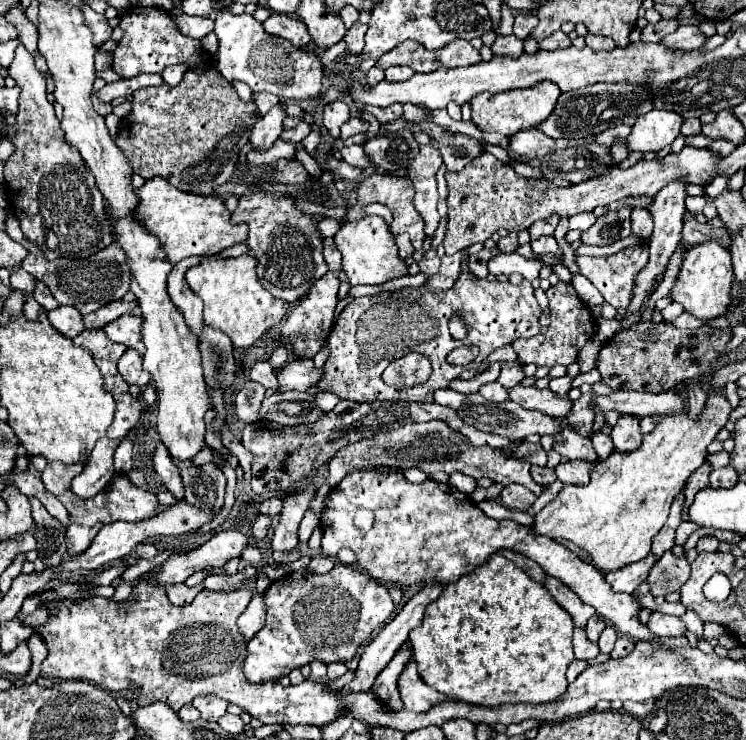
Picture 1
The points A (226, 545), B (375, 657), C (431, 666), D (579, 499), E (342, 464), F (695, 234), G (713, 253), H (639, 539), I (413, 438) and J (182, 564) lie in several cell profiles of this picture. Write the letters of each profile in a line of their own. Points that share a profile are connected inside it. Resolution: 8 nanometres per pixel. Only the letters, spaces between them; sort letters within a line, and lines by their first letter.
A J
B
C
D H
E I
F
G

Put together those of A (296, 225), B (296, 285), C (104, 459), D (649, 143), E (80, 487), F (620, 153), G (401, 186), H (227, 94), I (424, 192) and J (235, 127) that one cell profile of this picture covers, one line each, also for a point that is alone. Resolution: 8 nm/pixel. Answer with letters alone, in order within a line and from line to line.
A B
C E
D
F
G
H J
I

